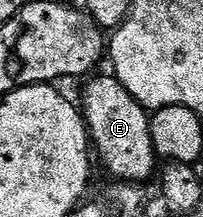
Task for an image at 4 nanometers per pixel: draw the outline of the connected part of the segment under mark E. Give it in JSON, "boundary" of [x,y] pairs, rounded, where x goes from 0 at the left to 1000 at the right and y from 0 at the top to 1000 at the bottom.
{"boundary":[[[527,346],[438,364],[414,406],[404,530],[433,576],[448,677],[576,834],[714,839],[744,811],[754,825],[778,793],[778,724],[739,636],[734,521],[571,373],[567,346]]]}

